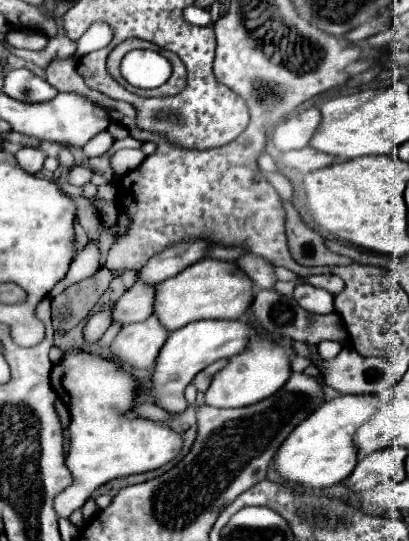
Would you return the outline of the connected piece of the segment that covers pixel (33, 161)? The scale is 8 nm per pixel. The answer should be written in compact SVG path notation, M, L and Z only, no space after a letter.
M20 148L16 152L16 160L20 164L22 170L26 170L28 174L38 174L42 170L46 154L40 148Z

